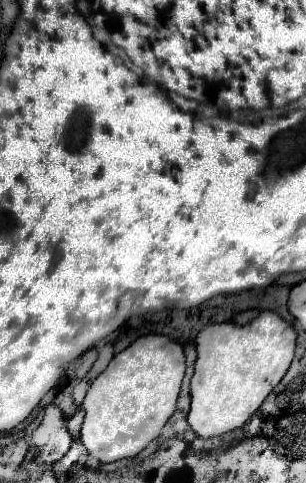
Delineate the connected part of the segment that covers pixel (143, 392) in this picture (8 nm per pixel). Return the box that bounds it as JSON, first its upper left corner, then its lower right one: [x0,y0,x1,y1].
[81,334,183,462]

